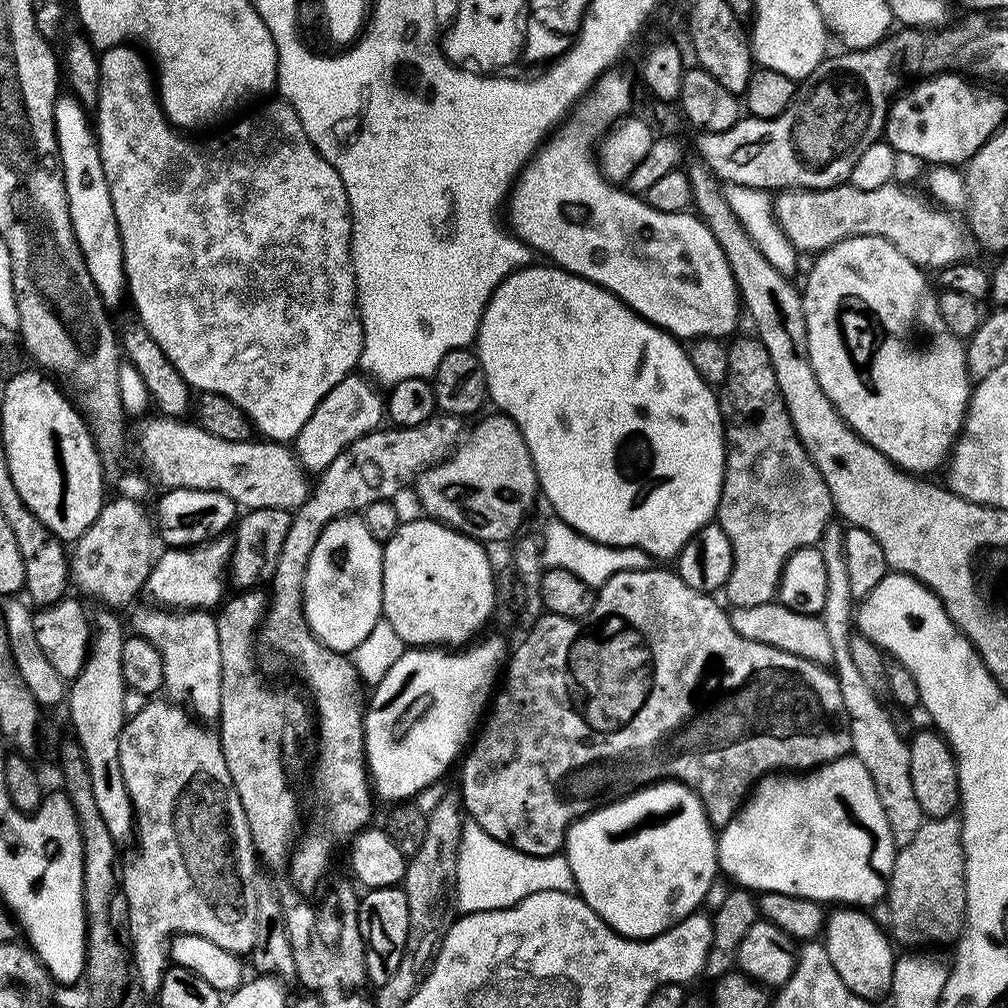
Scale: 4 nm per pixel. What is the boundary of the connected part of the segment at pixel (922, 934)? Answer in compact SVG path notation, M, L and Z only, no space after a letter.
M955 815L937 820L925 819L922 830L909 844L899 849L892 867L892 877L886 885L888 920L892 923L890 932L897 941L904 944L948 944L955 945L964 933L966 914L966 878L964 877L964 843L960 821Z

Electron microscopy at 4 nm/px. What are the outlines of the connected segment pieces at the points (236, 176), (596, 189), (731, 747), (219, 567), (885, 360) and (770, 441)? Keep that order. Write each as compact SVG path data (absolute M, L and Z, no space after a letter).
M123 43L117 44L113 48L105 48L99 53L100 89L98 90L98 102L94 109L94 135L100 142L102 166L106 170L106 182L110 186L110 198L114 202L114 218L118 224L122 258L124 259L126 292L130 300L132 296L132 304L136 307L137 312L135 312L135 315L140 323L144 325L144 329L150 334L150 338L154 338L154 342L158 342L158 346L162 348L162 354L170 360L174 370L178 370L178 374L182 374L182 378L187 382L189 388L200 392L213 392L219 396L225 396L230 402L234 402L234 406L238 406L244 411L253 429L261 437L277 442L295 441L298 430L302 430L302 426L306 426L306 418L310 418L310 414L314 414L314 406L318 406L318 402L322 402L322 398L326 394L330 394L330 390L334 390L334 386L338 386L338 382L342 382L342 378L353 375L354 369L359 365L360 350L364 344L364 331L360 325L360 309L356 306L356 275L352 265L352 211L346 198L346 186L342 186L342 178L338 174L338 170L334 170L334 166L330 166L330 162L326 162L324 155L309 142L308 135L298 118L298 114L280 98L275 98L276 100L269 99L264 102L269 102L269 104L262 105L253 116L238 121L225 134L224 140L220 136L214 137L213 140L187 140L184 137L187 135L181 134L173 125L168 123L168 118L165 116L163 108L160 107L158 88L154 83L153 73L150 71L149 61L147 59L144 61L134 49L136 48Z
M616 71L601 72L599 80L576 101L559 127L521 168L506 200L507 227L533 253L540 255L541 252L549 256L544 258L555 267L565 268L567 272L613 292L643 320L649 320L681 341L691 342L700 336L731 337L742 316L740 290L722 246L714 234L710 234L703 220L696 214L654 210L647 199L617 186L600 171L594 149L613 124L629 115L628 107L632 104L632 84Z
M653 566L646 570L626 570L614 574L614 578L599 585L593 595L590 610L584 616L566 618L553 612L543 614L530 630L526 642L511 649L502 672L502 683L495 689L490 707L459 765L458 796L463 811L470 817L471 823L486 830L490 838L509 844L522 854L557 855L564 848L567 830L574 821L601 802L627 796L637 788L646 788L661 780L678 780L693 789L703 802L713 829L719 830L736 817L744 801L749 799L756 781L763 776L777 770L811 770L851 753L850 722L835 671L823 664L803 660L792 652L778 650L760 640L742 638L742 634L734 630L731 615L720 609L719 599L716 601L709 593L694 590L694 586L686 586L686 582L682 582L675 571L667 572L664 568L667 567Z
M227 535L215 536L191 548L168 548L155 557L152 573L148 575L147 595L152 595L157 605L172 610L212 610L225 599L228 559L232 541Z
M851 236L842 242L838 242L834 246L824 249L815 257L816 260L812 264L812 269L808 272L808 281L802 284L802 295L804 297L804 313L806 314L806 334L808 335L808 345L810 346L810 366L814 366L814 374L818 374L818 382L822 386L822 390L826 390L826 398L830 398L830 402L836 409L840 411L842 417L854 431L866 442L870 442L870 446L874 446L882 454L886 454L888 460L893 460L898 467L903 468L905 472L913 474L932 474L935 468L943 469L949 456L952 455L952 446L956 443L957 436L960 435L960 429L964 426L964 415L968 413L968 399L972 396L974 387L973 377L968 375L968 363L966 362L966 354L964 353L966 344L961 337L953 334L950 326L946 326L946 322L942 322L942 314L938 310L938 296L934 291L928 289L928 280L925 269L920 268L914 262L910 262L910 258L906 258L900 251L894 247L889 240L881 236Z
M741 335L741 340L733 339L727 345L729 354L729 372L722 385L722 391L719 393L720 410L724 413L726 419L724 422L724 481L722 482L722 494L716 507L715 519L726 530L726 538L730 538L730 546L734 554L734 562L730 570L730 578L726 578L722 589L722 596L725 601L729 600L732 608L749 608L750 606L762 606L763 604L773 603L777 599L780 591L780 575L786 566L786 562L791 558L799 548L810 548L819 545L823 532L828 524L833 523L834 509L832 507L832 495L822 478L818 474L818 466L806 454L798 434L794 430L794 422L790 422L790 414L786 410L786 402L782 398L782 390L778 390L778 378L774 378L774 362L770 362L770 354L766 354L766 346L755 335Z

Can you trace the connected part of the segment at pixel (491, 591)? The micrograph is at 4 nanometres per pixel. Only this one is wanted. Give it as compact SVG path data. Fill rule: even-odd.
M423 518L401 523L400 529L383 545L382 616L408 646L464 646L496 608L496 580L483 543L438 520Z

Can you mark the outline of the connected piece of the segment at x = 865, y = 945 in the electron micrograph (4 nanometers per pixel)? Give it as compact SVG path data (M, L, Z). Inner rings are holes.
M840 906L832 911L827 913L824 922L822 943L826 954L830 954L830 962L834 962L834 970L838 970L838 978L866 1001L875 1002L883 996L885 999L892 991L892 975L898 959L897 953L892 953L889 933L885 929L884 933L875 918L867 916L864 913L867 911L859 907Z

